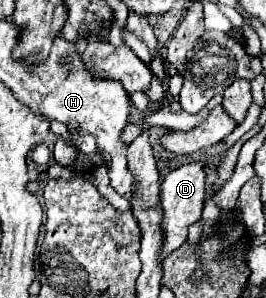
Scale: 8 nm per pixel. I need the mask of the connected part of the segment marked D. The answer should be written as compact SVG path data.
M194 161L194 163L186 163L178 169L174 169L172 173L166 175L162 189L160 189L160 197L162 197L162 207L164 207L164 221L162 221L162 231L164 231L164 247L162 247L162 255L166 257L170 255L174 249L178 249L186 237L188 237L188 227L194 225L204 209L206 203L206 173L204 173L204 163Z

